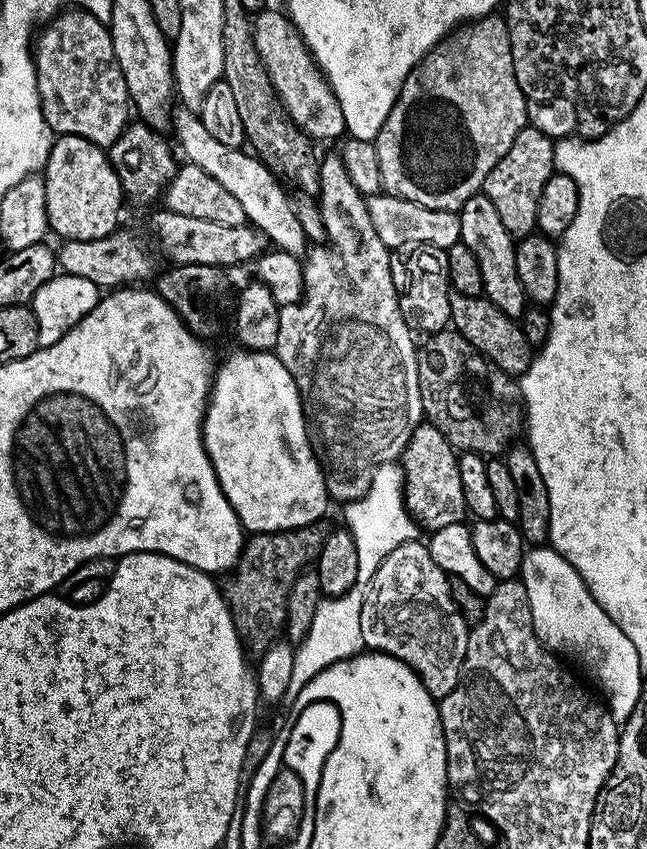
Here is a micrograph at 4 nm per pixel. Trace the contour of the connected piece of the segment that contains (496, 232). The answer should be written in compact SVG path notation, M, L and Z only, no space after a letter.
M482 194L471 196L460 207L460 243L470 246L474 258L478 258L478 266L482 269L482 286L484 295L502 314L513 318L523 316L526 307L526 297L522 290L522 282L518 282L518 262L516 261L517 241L506 230L498 210Z

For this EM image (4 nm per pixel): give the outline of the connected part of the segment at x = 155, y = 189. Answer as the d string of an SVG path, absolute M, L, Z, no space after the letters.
M143 122L129 123L124 133L106 150L112 169L118 174L125 197L136 204L159 201L168 189L168 183L176 177L178 159L172 153L163 131L152 128Z

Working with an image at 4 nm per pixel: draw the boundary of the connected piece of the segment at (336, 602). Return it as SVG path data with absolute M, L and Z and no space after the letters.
M395 463L384 464L372 475L372 485L367 496L347 501L343 505L344 520L354 542L358 546L359 582L346 594L321 599L318 610L314 610L314 622L310 622L310 630L306 638L294 651L294 671L290 677L290 686L286 686L284 700L291 702L298 698L302 686L310 682L322 670L334 666L343 660L351 660L359 656L364 648L364 639L360 629L360 615L364 601L365 586L374 578L374 570L390 554L390 550L398 550L408 540L417 539L418 525L409 515L404 505L404 470Z

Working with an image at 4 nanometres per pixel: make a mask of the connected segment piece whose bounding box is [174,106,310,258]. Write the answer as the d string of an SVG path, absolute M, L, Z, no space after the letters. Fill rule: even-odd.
M177 107L174 112L174 124L176 120L176 136L184 147L184 152L191 163L202 166L212 178L218 178L234 198L242 205L244 219L251 227L259 230L269 241L272 240L277 249L281 252L289 252L291 256L303 257L309 251L310 241L303 232L302 224L298 220L296 205L284 193L280 186L281 181L269 168L265 161L248 150L222 146L210 130L200 120L199 115L191 108ZM280 183L280 184L279 184ZM272 239L272 240L271 240Z

